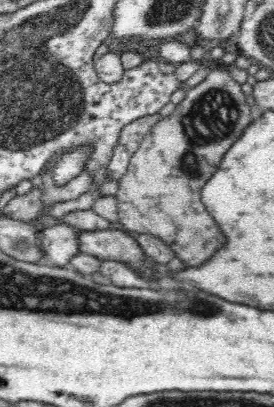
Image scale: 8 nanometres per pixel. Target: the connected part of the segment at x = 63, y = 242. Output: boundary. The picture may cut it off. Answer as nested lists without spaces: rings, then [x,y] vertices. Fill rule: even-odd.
[[[66,222],[58,223],[58,225],[52,225],[52,227],[46,227],[46,229],[42,230],[39,234],[45,262],[49,265],[67,267],[69,259],[80,252],[80,242],[78,242],[80,233],[82,233],[82,229]]]

